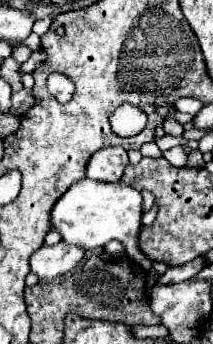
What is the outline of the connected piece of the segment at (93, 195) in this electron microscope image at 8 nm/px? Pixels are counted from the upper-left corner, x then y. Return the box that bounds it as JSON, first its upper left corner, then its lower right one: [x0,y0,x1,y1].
[51,179,151,269]

